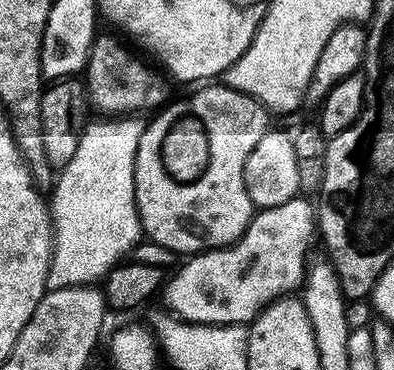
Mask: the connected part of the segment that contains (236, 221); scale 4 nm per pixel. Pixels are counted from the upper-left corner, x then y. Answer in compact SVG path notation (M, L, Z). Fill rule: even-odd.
M221 82L208 83L206 86L200 87L203 89L200 92L193 93L188 100L179 100L176 104L174 102L168 103L162 110L156 111L146 121L146 128L144 133L141 134L140 145L137 146L137 158L135 159L135 205L139 211L139 227L146 239L157 242L157 246L165 246L169 251L176 254L182 254L182 252L187 252L183 254L212 252L214 248L224 248L230 244L236 244L241 238L241 234L245 234L249 222L255 217L257 211L249 196L249 190L245 182L245 162L249 162L249 154L253 154L257 142L261 142L261 138L269 130L269 124L267 124L269 112L268 109L263 107L262 102L254 100L249 94L238 92L230 83L217 83Z

